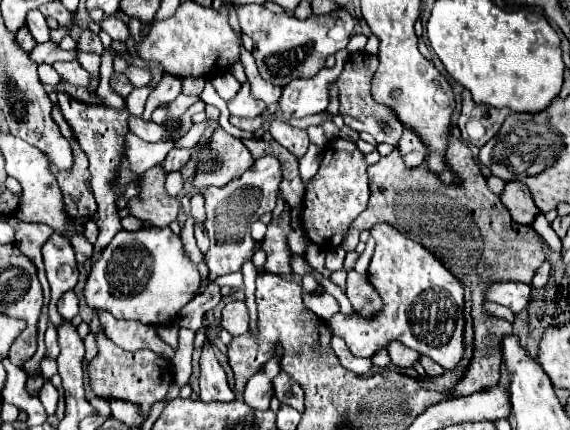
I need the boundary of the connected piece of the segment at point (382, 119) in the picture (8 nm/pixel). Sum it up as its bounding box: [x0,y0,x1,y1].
[337,54,405,146]

